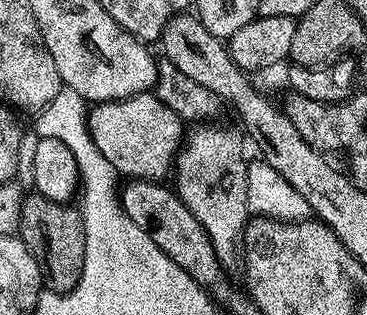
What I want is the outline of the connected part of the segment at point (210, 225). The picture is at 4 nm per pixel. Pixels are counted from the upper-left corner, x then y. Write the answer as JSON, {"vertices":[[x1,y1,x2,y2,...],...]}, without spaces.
{"vertices":[[195,124,186,131,183,145,180,146,178,154,175,155,175,165,173,167,173,189,178,194,185,207,189,208,193,216,197,218,197,223,201,224,205,232,212,241,213,251,217,260,225,271,233,272,240,269,245,253,245,235,249,225,249,217,253,207,249,204,249,180,247,179,247,168,249,157,243,151,245,138,238,129,231,126,211,126,215,124]]}

